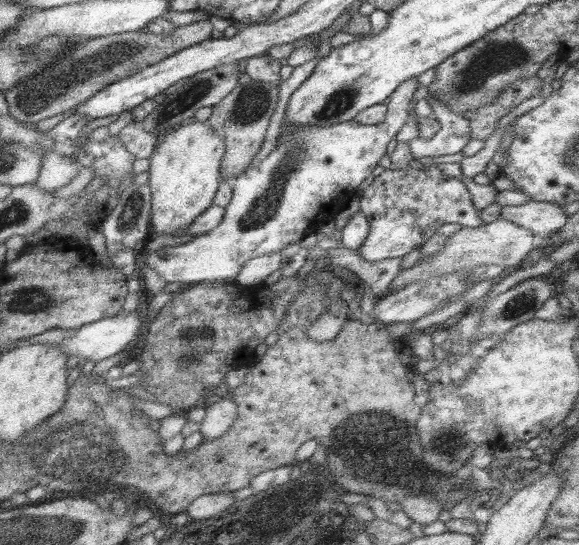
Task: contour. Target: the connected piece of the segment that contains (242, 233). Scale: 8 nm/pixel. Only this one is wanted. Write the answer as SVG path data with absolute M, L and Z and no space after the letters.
M410 77L402 81L390 94L386 105L384 120L377 125L363 125L354 119L336 123L329 127L316 125L282 125L276 146L259 162L257 167L241 172L240 176L230 180L232 197L224 208L219 225L208 233L193 238L189 243L163 247L153 253L146 253L145 264L166 282L196 284L197 282L217 281L234 282L241 266L249 259L273 252L281 252L287 245L294 246L308 234L317 233L325 221L334 219L348 200L351 200L359 184L371 175L377 162L385 153L387 143L408 120L407 105L413 99L417 88L417 78Z

